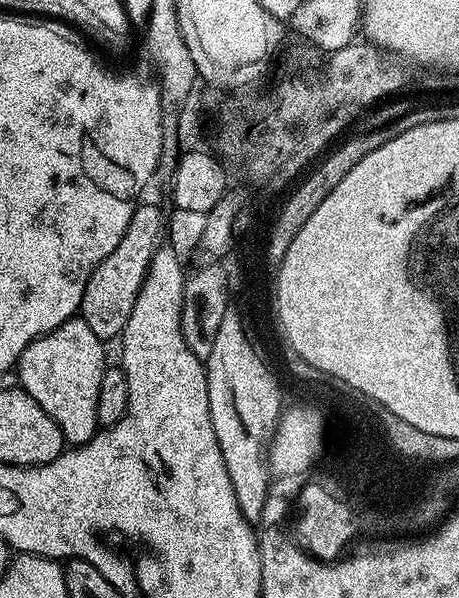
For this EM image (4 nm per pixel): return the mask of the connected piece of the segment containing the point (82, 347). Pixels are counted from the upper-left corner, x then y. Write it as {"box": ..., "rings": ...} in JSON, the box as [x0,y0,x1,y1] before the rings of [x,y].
{"box":[16,318,107,445],"rings":[[[74,318],[32,340],[16,362],[18,385],[47,410],[55,426],[59,426],[66,445],[86,444],[99,431],[97,407],[99,382],[103,382],[107,367],[105,348],[85,320]]]}

